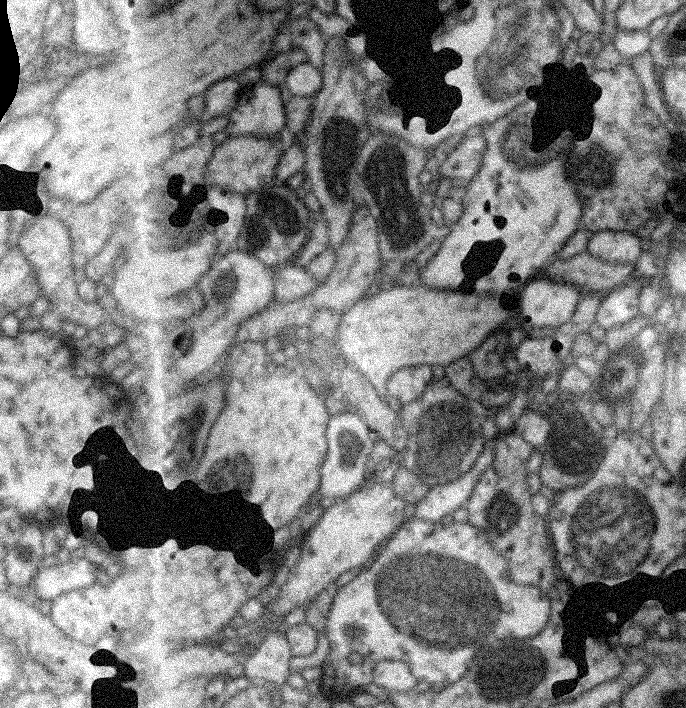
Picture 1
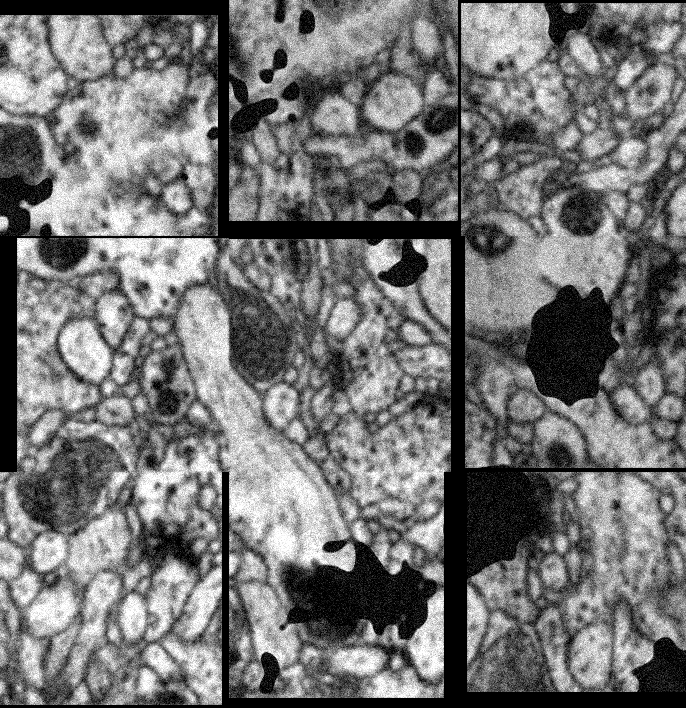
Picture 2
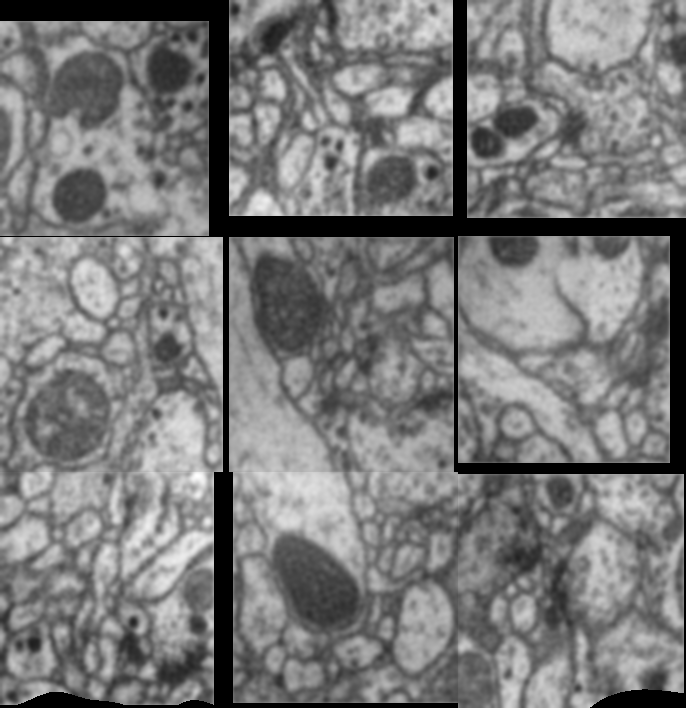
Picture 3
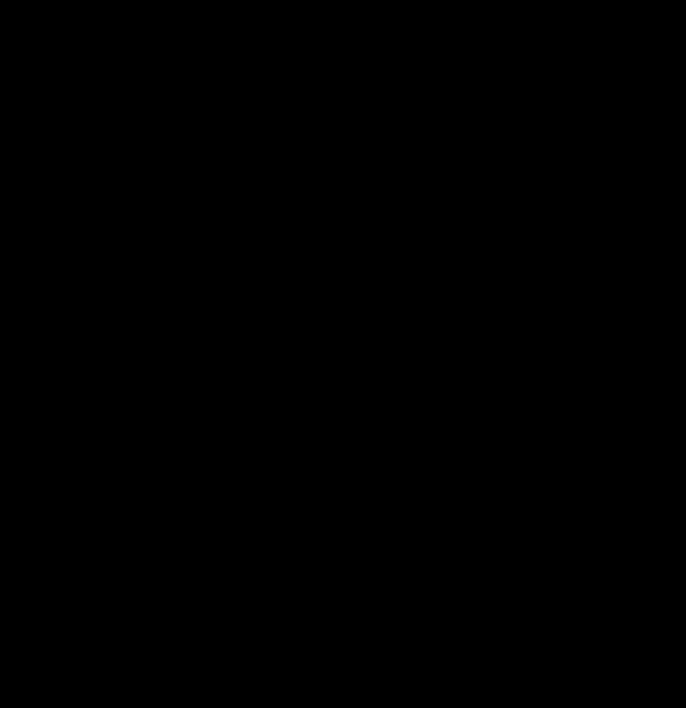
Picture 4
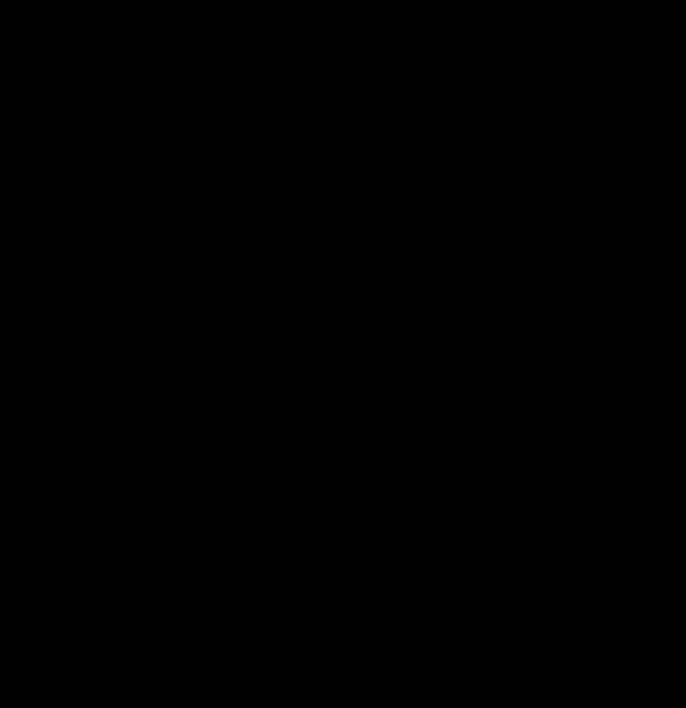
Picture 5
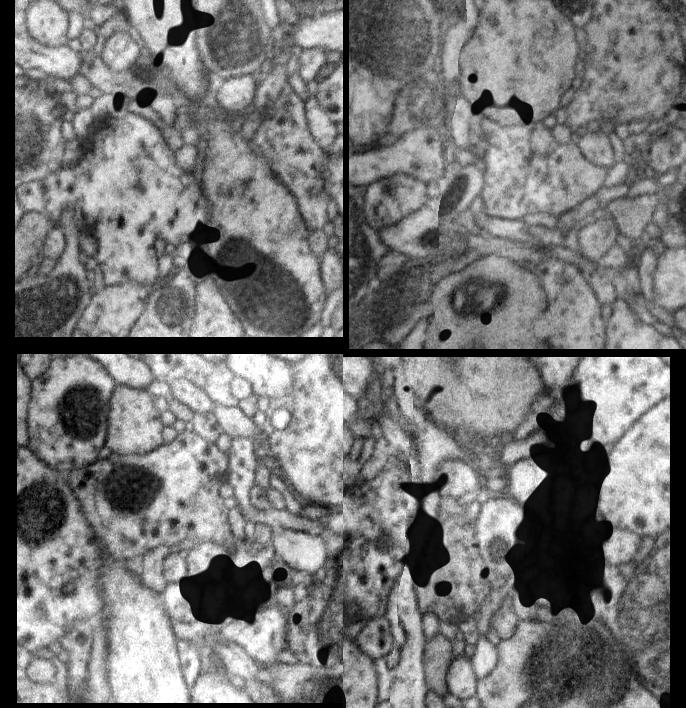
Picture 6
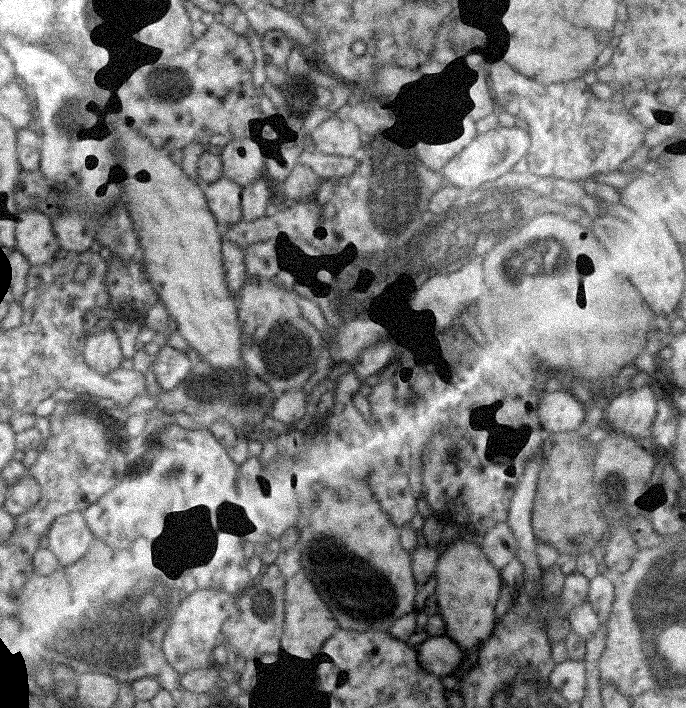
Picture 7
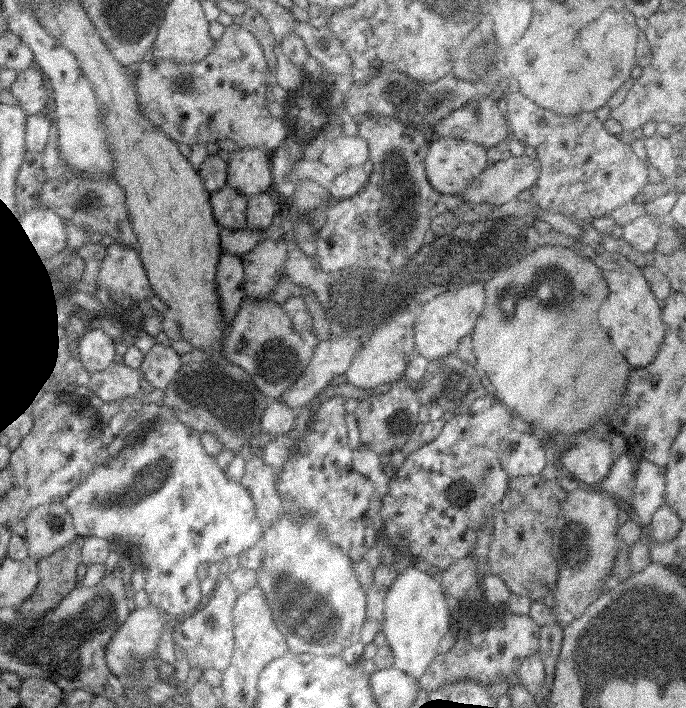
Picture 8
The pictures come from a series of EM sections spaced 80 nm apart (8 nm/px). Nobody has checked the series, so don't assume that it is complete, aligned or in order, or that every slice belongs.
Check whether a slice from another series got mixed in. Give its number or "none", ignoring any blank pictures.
1

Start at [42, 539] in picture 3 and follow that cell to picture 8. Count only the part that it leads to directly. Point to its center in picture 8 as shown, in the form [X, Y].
[12, 584]

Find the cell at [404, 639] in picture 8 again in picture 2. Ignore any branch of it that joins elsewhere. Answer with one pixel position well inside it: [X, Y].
[437, 624]

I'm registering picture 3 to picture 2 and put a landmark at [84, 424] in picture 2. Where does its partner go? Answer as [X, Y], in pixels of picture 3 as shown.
[81, 355]

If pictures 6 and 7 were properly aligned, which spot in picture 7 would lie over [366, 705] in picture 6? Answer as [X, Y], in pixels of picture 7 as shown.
[492, 614]

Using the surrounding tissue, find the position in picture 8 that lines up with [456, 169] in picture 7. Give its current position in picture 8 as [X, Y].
[466, 191]

